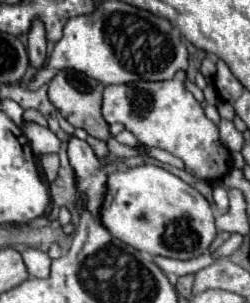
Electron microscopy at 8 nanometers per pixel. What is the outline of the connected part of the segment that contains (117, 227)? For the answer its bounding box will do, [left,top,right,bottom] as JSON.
[101,166,217,260]

